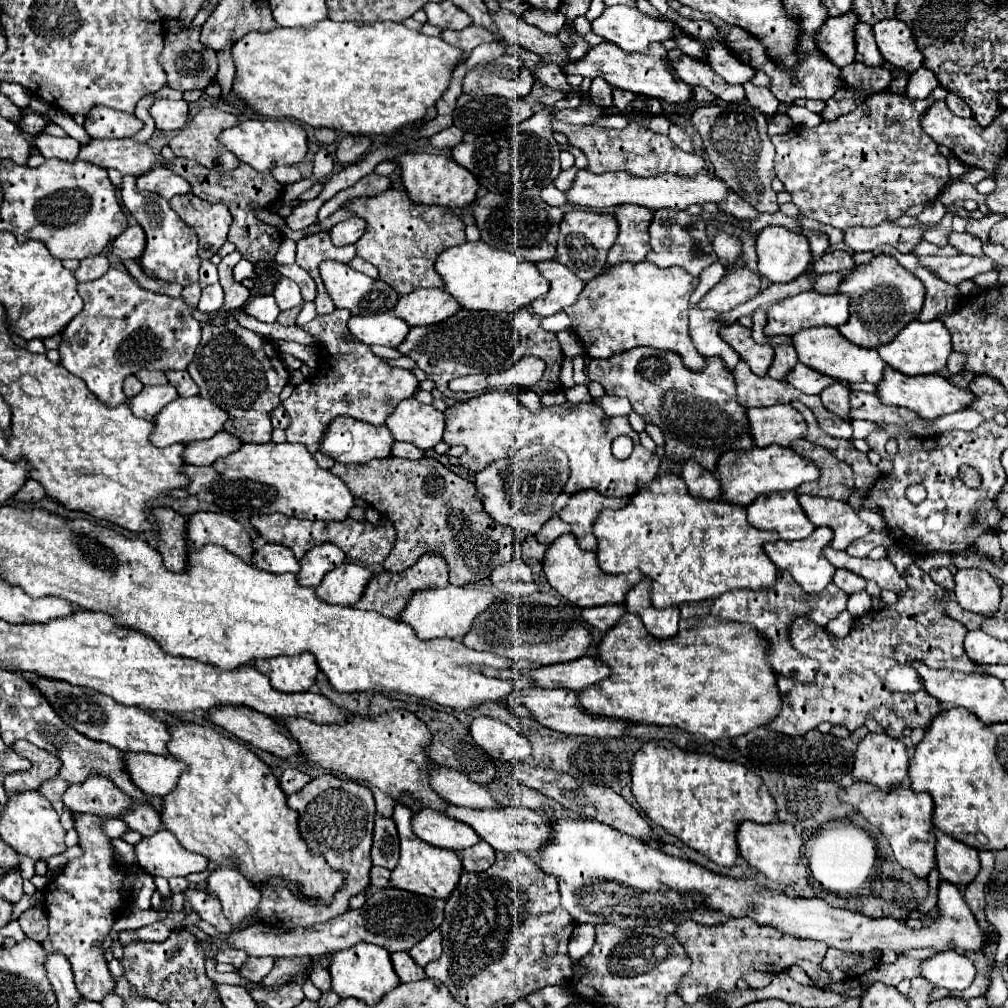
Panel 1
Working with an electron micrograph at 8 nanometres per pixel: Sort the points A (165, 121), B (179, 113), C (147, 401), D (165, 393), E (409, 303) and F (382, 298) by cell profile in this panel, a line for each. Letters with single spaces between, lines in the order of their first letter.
A B
C D
E
F

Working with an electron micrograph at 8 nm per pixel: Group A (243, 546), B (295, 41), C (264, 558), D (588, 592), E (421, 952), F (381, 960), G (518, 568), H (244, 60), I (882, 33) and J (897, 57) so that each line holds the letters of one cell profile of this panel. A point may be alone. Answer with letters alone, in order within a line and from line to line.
A
B H
C
D
E
F
G
I J

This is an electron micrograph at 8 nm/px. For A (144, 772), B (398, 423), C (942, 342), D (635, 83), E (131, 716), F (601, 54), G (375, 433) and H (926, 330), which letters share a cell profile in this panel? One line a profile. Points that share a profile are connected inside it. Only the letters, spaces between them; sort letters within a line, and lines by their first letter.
A
B
C H
D F
E
G

